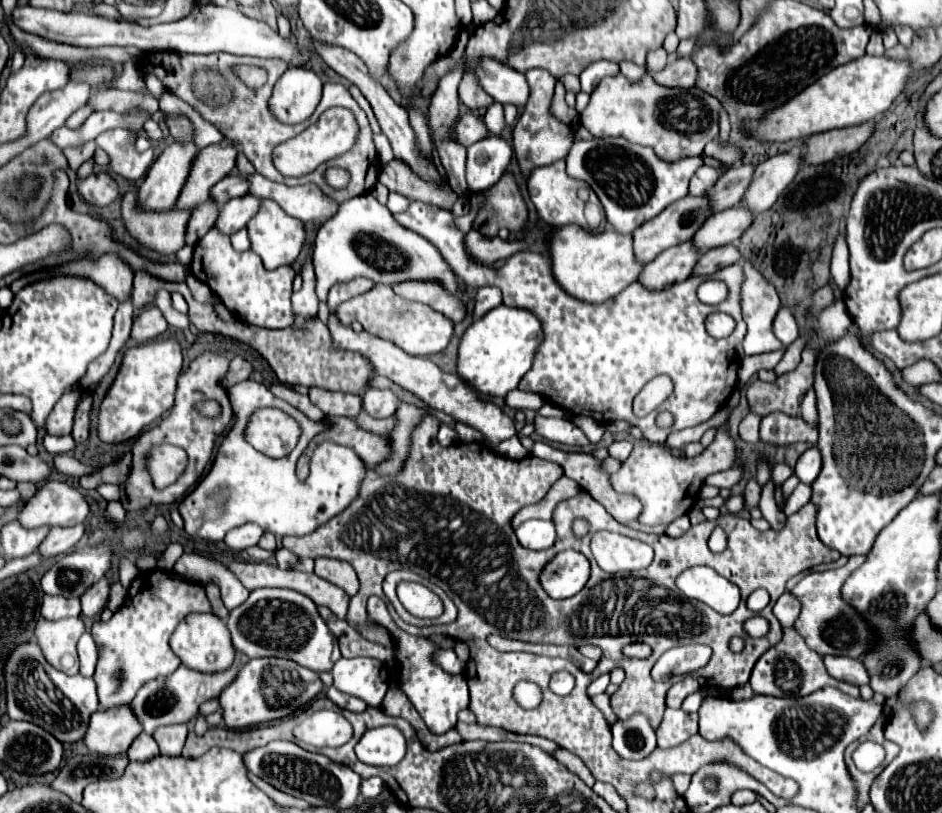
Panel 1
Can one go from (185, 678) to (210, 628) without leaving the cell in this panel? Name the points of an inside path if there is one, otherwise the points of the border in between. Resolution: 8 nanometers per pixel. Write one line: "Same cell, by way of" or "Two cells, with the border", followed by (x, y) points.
Two cells, with the border (181, 664), (184, 664), (187, 668), (195, 669), (199, 672), (222, 672), (226, 669), (229, 669), (232, 666), (235, 656), (237, 656), (237, 652)

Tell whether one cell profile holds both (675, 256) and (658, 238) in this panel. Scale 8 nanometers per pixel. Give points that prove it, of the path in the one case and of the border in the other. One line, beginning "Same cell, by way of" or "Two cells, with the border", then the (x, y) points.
Two cells, with the border (643, 266), (657, 259), (660, 253), (663, 253), (666, 249), (675, 247), (680, 243), (689, 242)

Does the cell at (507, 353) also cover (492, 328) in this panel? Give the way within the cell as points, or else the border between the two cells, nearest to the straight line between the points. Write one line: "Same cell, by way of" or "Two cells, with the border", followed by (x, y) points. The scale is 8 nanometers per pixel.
Same cell, by way of (502, 340)

